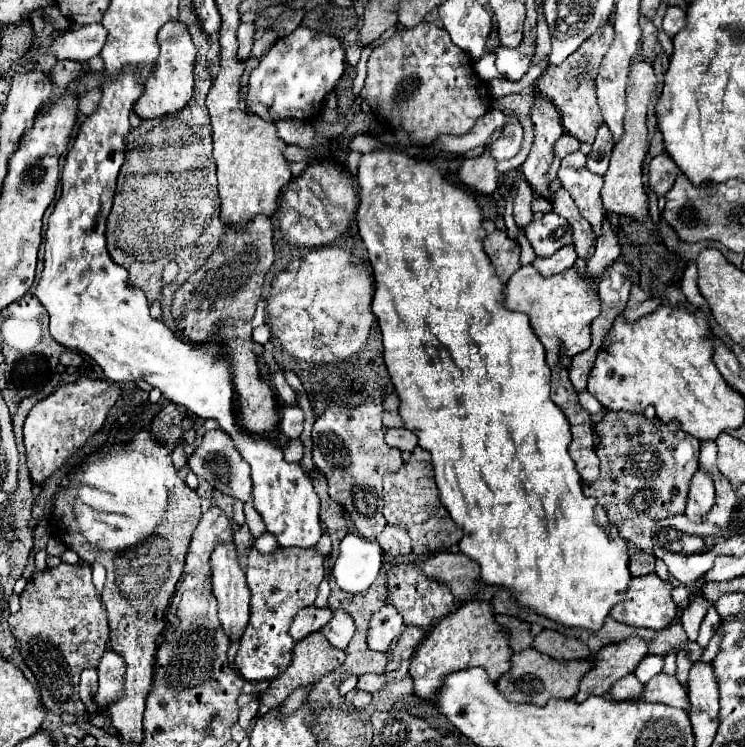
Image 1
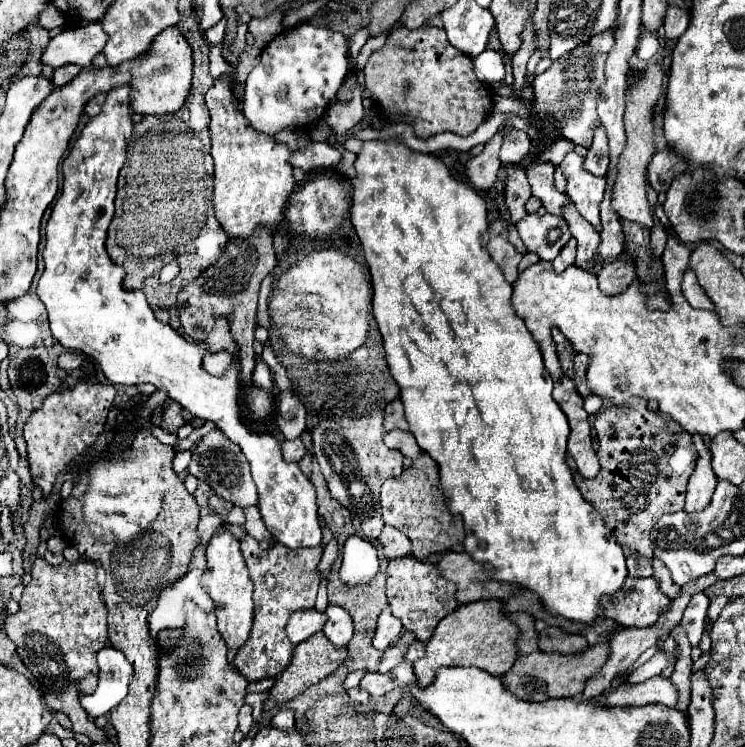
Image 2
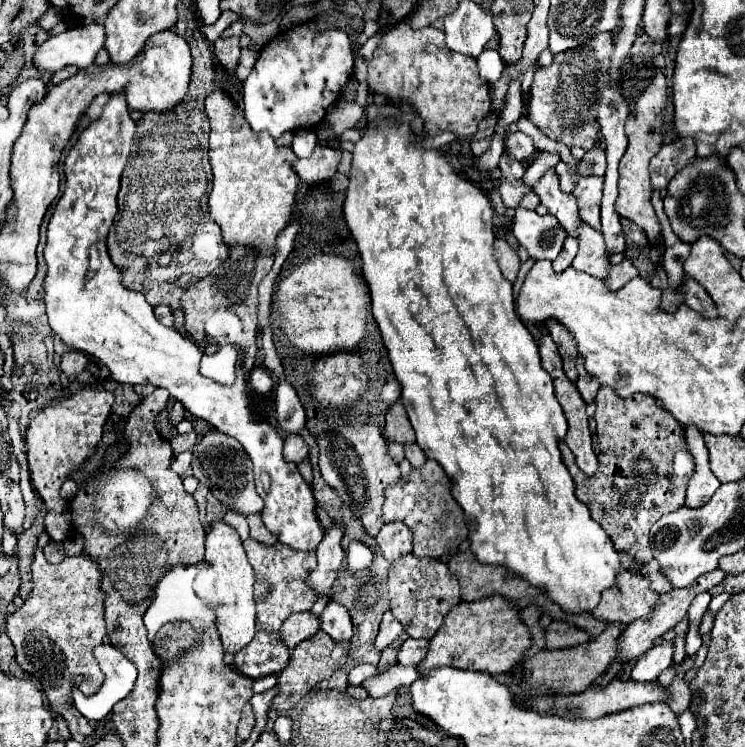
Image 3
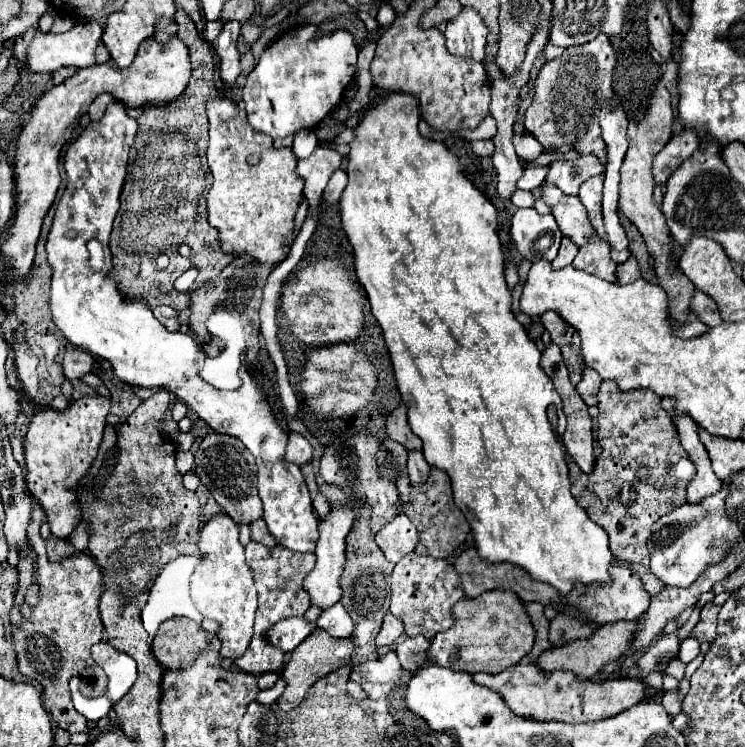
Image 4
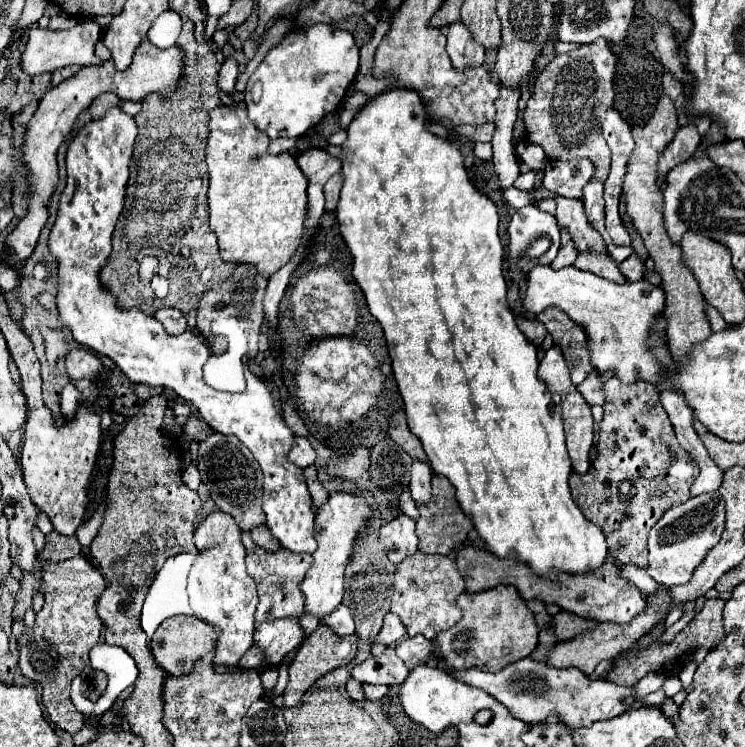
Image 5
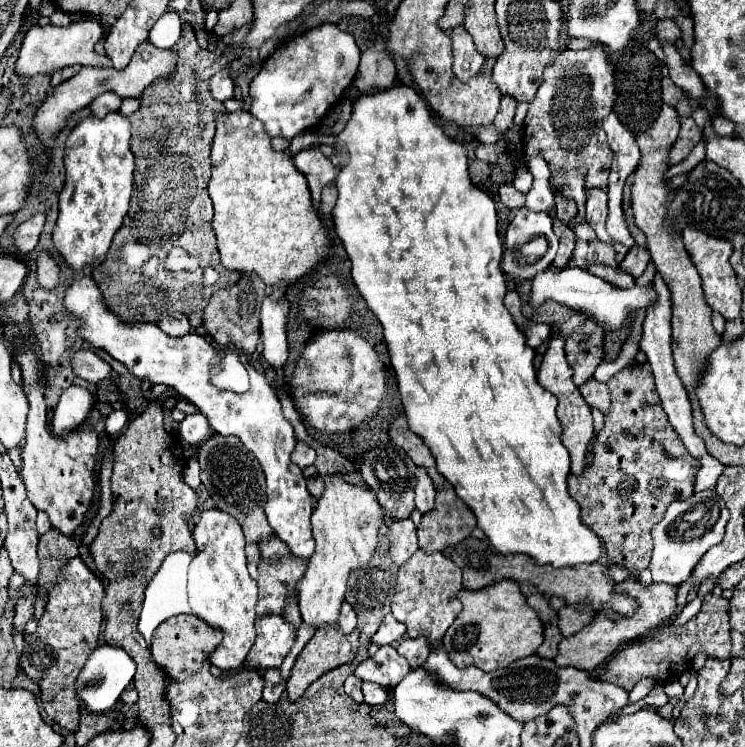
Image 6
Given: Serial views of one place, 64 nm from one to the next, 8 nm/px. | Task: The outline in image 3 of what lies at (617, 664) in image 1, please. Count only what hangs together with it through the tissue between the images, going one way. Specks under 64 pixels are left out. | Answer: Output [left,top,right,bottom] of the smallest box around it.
[616,568,726,662]

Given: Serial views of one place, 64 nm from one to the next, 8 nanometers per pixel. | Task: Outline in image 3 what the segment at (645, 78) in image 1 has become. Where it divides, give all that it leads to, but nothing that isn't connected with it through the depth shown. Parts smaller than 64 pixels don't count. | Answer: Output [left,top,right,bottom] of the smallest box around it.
[616,70,666,246]

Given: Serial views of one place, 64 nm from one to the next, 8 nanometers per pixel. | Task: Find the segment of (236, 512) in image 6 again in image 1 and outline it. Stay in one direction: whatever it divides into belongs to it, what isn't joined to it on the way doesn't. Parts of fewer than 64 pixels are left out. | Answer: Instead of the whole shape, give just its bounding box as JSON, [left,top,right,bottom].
[188,430,252,502]

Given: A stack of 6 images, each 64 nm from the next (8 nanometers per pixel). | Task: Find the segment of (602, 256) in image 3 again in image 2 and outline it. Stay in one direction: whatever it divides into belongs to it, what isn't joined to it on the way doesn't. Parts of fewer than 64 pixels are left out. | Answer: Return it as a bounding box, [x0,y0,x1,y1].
[564,202,600,270]

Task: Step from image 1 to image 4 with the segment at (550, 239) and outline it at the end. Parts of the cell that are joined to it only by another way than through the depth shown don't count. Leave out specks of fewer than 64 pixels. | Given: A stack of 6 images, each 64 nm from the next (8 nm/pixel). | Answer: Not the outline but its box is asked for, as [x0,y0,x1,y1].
[510,208,562,262]

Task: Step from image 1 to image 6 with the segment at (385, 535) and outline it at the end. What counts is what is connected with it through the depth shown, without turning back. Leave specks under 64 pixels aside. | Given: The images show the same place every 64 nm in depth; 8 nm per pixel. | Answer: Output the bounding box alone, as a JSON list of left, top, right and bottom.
[388,518,418,564]

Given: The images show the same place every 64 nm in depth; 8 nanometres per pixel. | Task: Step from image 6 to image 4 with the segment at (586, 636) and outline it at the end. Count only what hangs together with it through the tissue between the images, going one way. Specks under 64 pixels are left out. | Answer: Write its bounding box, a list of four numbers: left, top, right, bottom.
[538,620,640,680]

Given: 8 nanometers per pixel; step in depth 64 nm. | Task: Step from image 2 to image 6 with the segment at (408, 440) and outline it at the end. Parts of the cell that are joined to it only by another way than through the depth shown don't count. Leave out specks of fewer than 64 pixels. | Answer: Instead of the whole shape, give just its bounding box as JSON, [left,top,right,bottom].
[416,468,436,514]

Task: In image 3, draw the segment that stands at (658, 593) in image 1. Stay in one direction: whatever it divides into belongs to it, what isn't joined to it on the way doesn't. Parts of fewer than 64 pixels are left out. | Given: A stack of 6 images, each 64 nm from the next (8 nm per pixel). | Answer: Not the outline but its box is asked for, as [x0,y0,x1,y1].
[592,568,658,624]

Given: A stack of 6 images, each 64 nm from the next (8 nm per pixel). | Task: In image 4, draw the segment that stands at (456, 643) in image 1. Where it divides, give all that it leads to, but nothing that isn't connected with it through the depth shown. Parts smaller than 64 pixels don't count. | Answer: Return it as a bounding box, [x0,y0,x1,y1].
[428,590,534,674]

